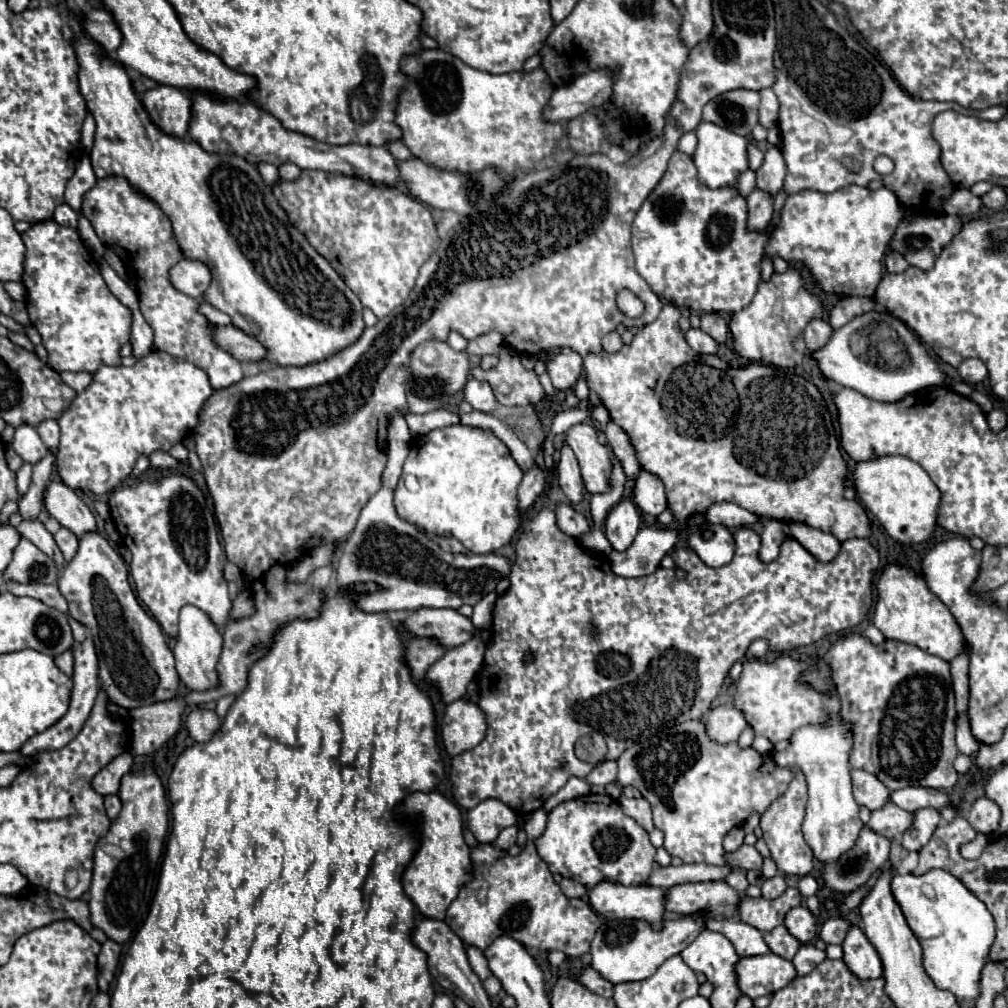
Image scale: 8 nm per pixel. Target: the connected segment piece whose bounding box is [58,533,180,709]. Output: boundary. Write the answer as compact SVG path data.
M84 533L80 539L78 551L70 563L60 573L58 589L66 597L70 615L78 619L84 627L90 629L100 667L100 685L108 693L108 699L124 709L136 709L144 705L152 705L154 701L170 701L170 697L178 695L178 673L174 669L174 655L166 645L164 633L154 617L150 617L134 597L128 583L128 569L124 559L110 547L104 535L100 533Z

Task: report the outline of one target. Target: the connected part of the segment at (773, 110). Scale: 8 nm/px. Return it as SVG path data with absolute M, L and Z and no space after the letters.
M762 89L760 97L762 97L762 103L760 103L760 125L770 129L772 125L776 125L780 103L778 103L778 97L774 95L772 89Z

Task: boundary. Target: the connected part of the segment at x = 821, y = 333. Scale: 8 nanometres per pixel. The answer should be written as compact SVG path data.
M824 319L810 321L804 329L804 341L806 341L808 351L814 351L814 349L822 347L828 341L830 335L832 335L832 327Z

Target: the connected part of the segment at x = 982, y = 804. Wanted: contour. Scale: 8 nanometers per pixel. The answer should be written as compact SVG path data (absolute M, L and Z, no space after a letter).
M980 797L974 801L970 815L968 815L970 825L984 835L990 835L998 829L1000 823L1000 809L998 805L994 805L994 801L990 801L988 797Z

